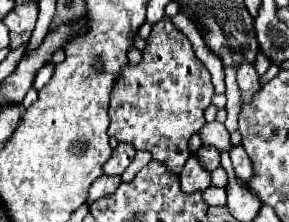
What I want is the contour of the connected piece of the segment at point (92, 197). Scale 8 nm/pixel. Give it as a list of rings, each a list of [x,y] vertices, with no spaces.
[[[103,174],[101,178],[97,178],[97,180],[93,182],[93,186],[91,186],[91,190],[89,190],[87,202],[91,204],[91,202],[95,202],[97,198],[109,196],[119,184],[121,184],[121,178],[119,178],[119,176],[107,176],[107,174]]]

